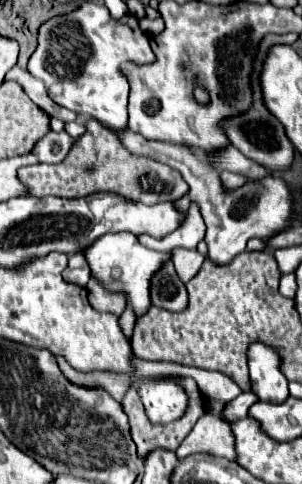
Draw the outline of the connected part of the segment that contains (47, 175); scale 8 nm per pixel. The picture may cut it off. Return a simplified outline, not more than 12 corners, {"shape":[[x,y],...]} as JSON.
{"shape":[[94,119],[58,165],[22,167],[34,197],[112,191],[176,201],[176,169],[130,155]]}

